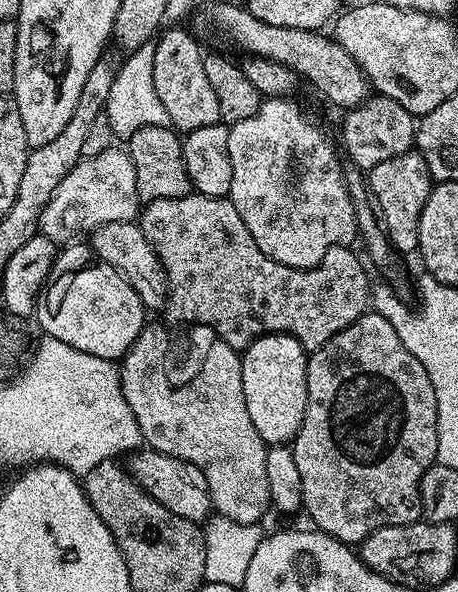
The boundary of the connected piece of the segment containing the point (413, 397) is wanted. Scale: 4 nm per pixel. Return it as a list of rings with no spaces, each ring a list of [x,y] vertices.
[[[365,312],[309,355],[306,382],[306,414],[290,447],[302,478],[303,511],[316,523],[313,525],[335,540],[356,546],[374,530],[417,523],[422,474],[437,463],[438,406],[430,374],[402,346],[394,326],[382,314]]]

